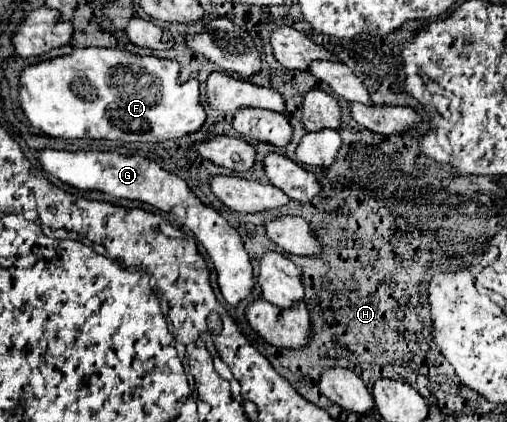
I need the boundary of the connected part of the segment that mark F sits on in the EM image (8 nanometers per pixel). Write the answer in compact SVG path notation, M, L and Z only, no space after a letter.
M86 47L72 55L30 65L20 77L20 105L28 121L50 137L62 139L110 139L122 143L164 143L200 131L206 113L200 105L198 79L180 83L178 61L142 57L124 49Z

